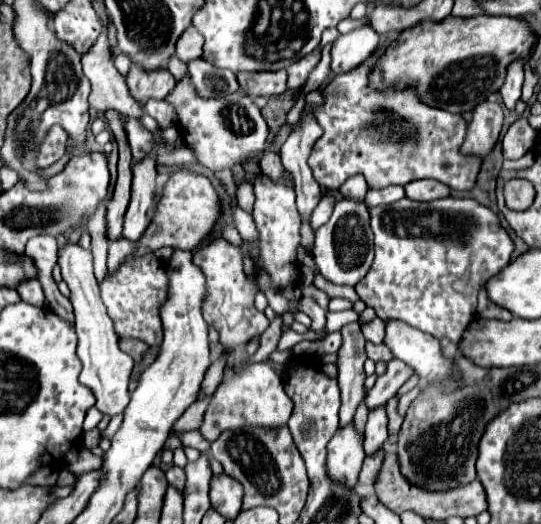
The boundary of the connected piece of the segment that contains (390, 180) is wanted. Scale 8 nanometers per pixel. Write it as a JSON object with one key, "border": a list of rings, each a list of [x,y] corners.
{"border":[[[392,34],[384,36],[372,58],[364,60],[350,72],[334,76],[322,90],[324,104],[304,106],[302,116],[312,114],[324,130],[314,142],[308,158],[308,166],[312,168],[316,182],[330,190],[338,190],[350,176],[362,174],[370,188],[392,184],[404,186],[414,180],[432,178],[458,192],[472,190],[476,186],[482,160],[460,150],[468,130],[466,120],[460,114],[422,106],[420,98],[416,98],[416,90],[372,90],[372,86],[368,86],[372,66],[382,56],[382,48],[392,40]]]}

